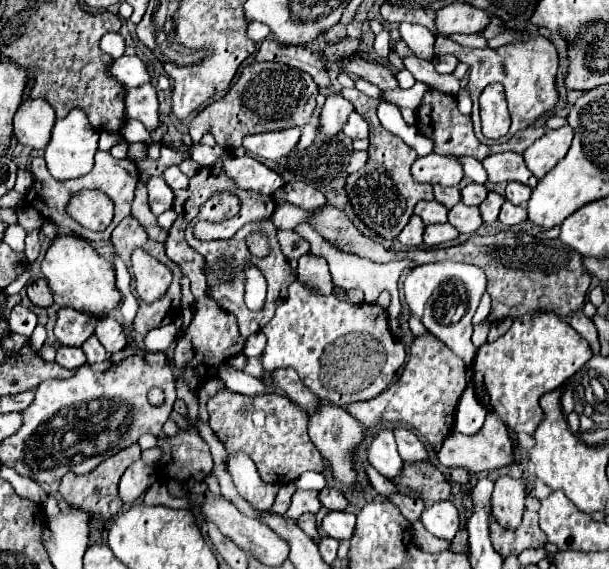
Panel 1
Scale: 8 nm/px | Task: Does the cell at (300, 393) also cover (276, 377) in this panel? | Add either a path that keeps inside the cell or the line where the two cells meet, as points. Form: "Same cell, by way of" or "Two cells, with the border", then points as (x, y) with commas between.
Same cell, by way of (291, 387)

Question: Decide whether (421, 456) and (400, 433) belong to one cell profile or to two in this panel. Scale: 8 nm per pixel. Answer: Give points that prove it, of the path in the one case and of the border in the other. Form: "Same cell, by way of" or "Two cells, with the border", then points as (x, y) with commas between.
Same cell, by way of (403, 446)

